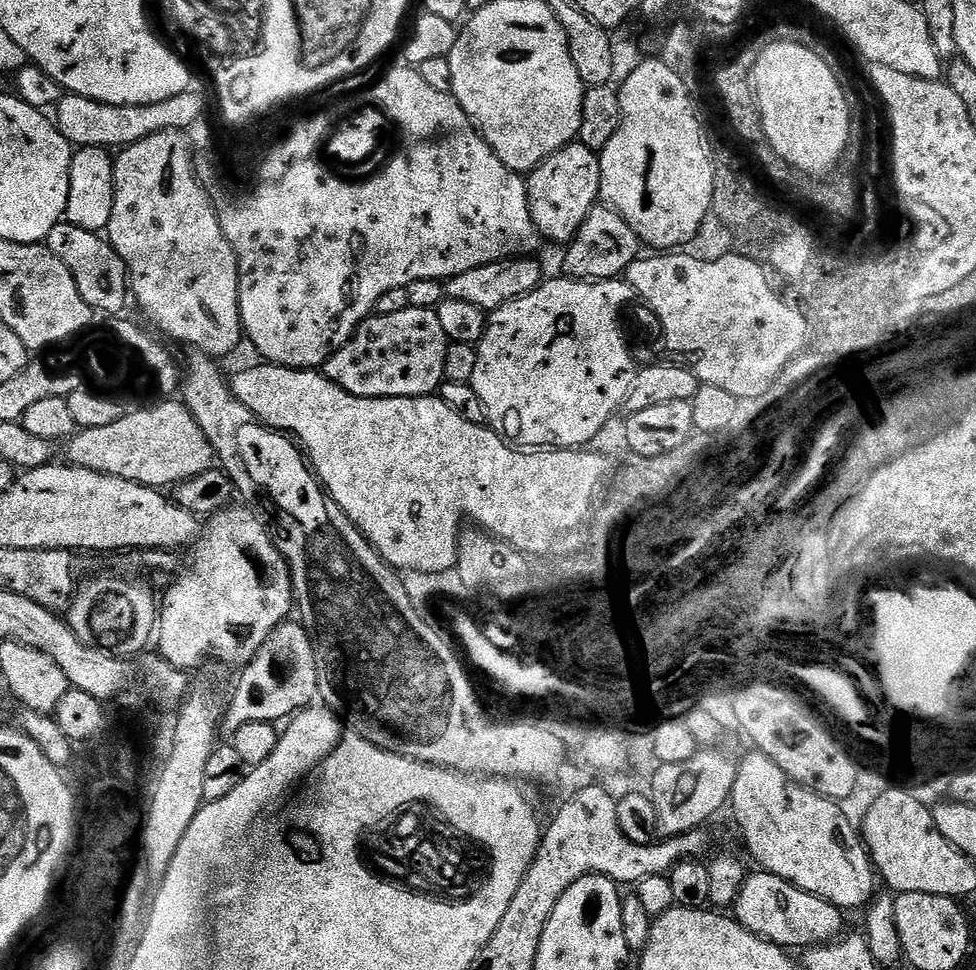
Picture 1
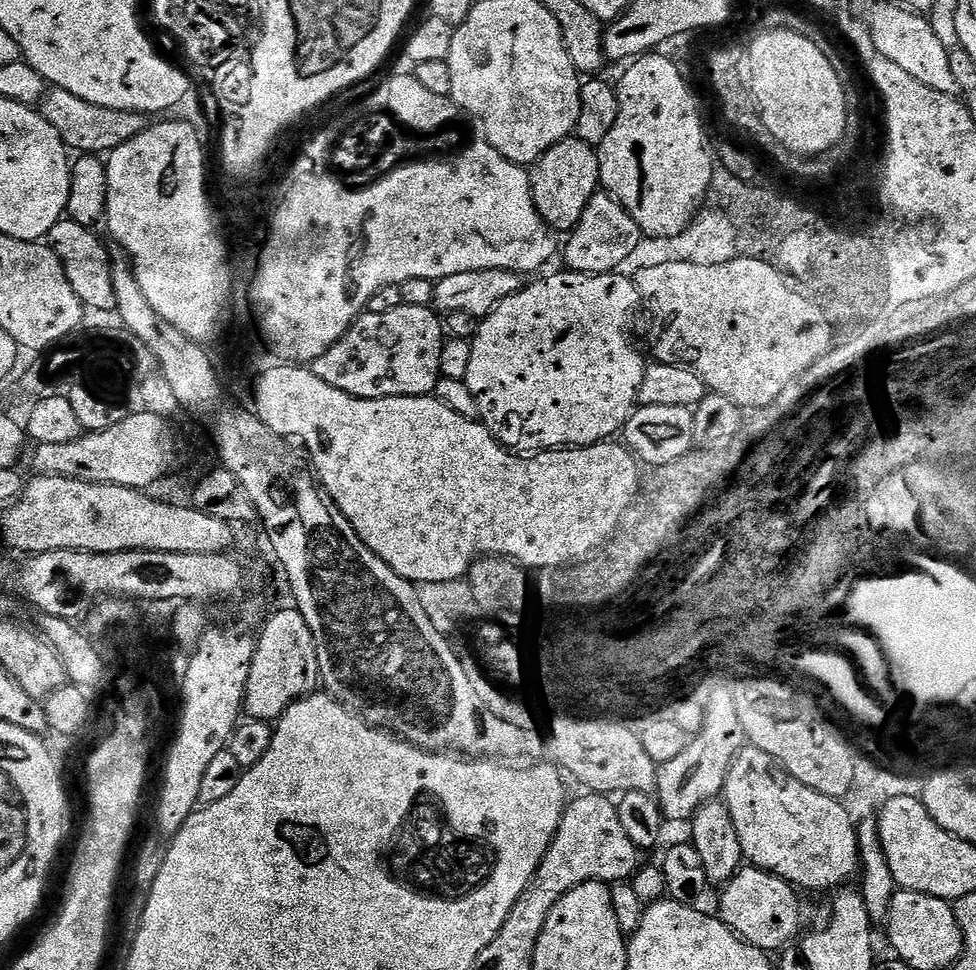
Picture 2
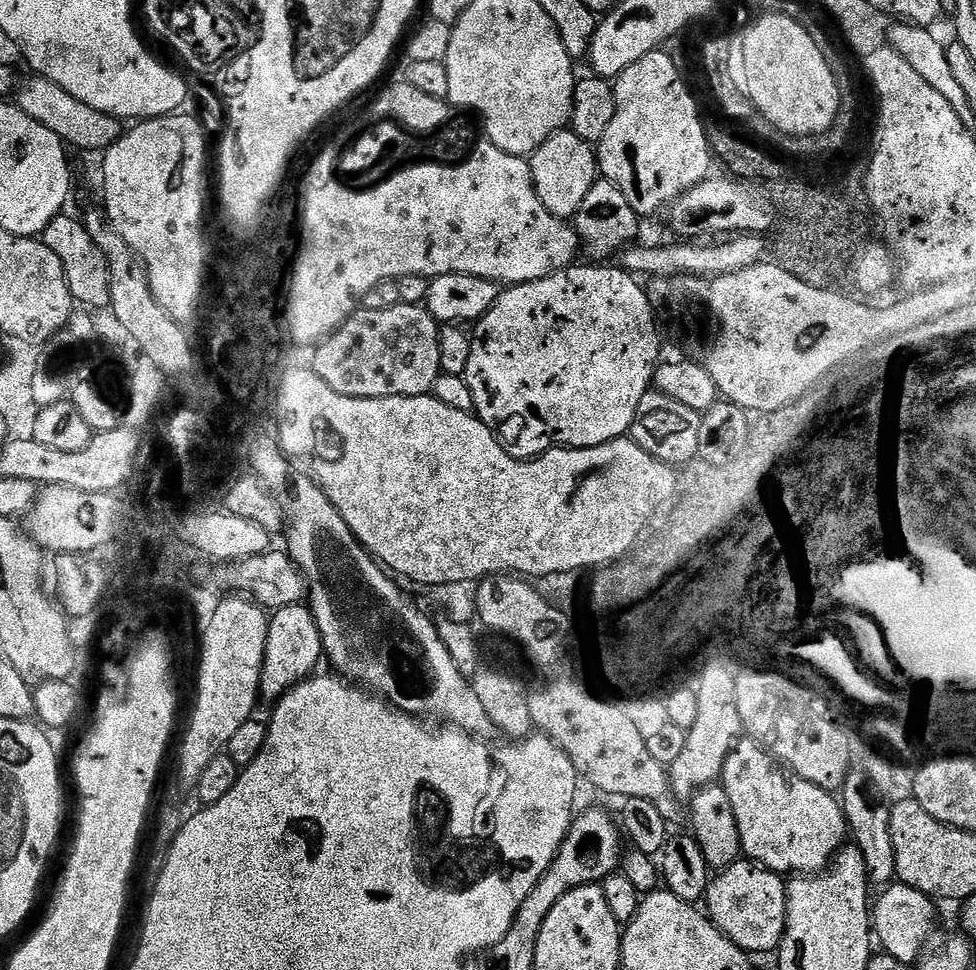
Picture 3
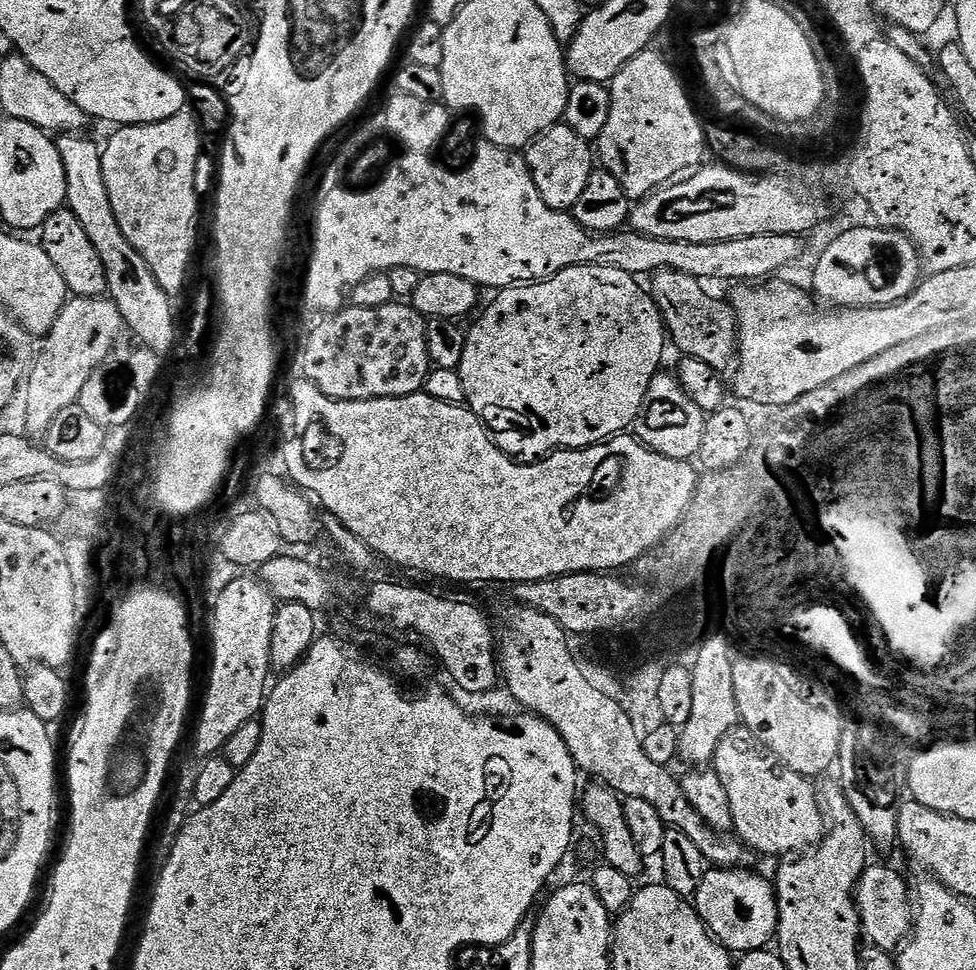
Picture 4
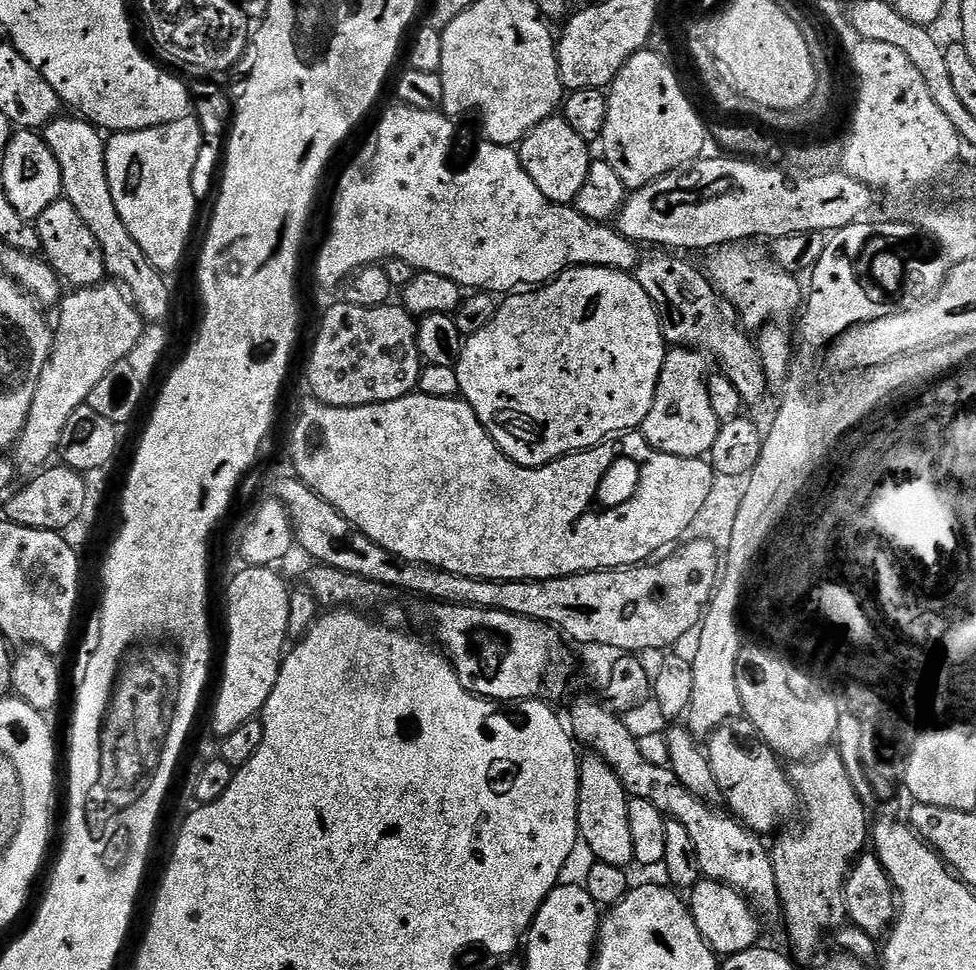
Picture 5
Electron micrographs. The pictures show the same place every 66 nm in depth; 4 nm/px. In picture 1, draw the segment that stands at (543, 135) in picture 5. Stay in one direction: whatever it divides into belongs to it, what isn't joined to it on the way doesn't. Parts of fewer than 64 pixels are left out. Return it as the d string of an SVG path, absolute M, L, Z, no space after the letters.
M573 142L527 173L530 218L537 233L559 246L567 245L600 200L600 158L586 145Z

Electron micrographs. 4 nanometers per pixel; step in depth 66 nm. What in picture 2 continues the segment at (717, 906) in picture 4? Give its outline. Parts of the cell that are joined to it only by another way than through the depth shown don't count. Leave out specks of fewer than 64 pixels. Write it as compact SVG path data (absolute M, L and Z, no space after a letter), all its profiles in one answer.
M755 866L741 867L719 894L718 915L726 927L750 946L769 954L779 953L785 946L793 943L805 927L801 893L787 880L772 872L764 872Z

